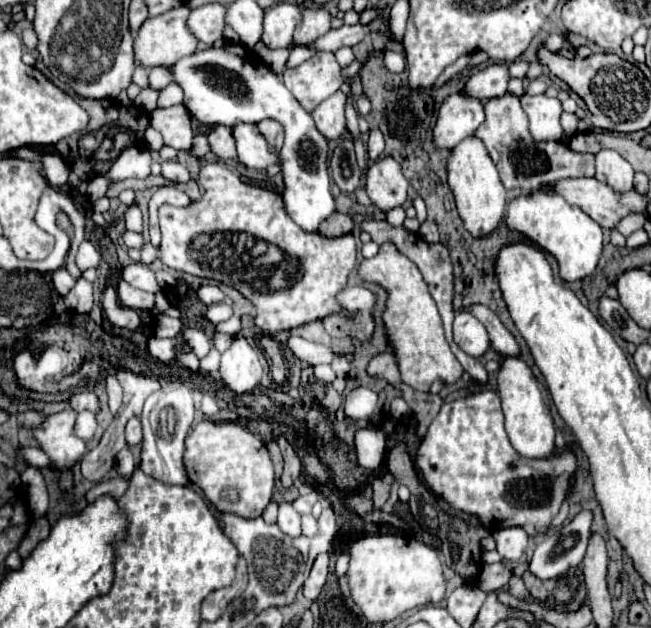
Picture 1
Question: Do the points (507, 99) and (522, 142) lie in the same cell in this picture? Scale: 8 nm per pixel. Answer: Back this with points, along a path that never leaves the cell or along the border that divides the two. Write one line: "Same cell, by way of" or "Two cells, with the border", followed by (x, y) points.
Same cell, by way of (514, 112)

